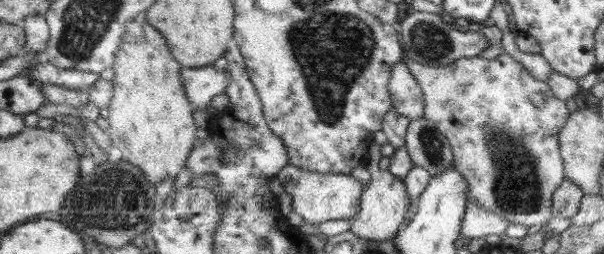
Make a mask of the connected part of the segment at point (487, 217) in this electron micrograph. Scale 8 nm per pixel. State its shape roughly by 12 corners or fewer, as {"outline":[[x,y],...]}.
{"outline":[[466,198],[465,238],[501,234],[511,222]]}

